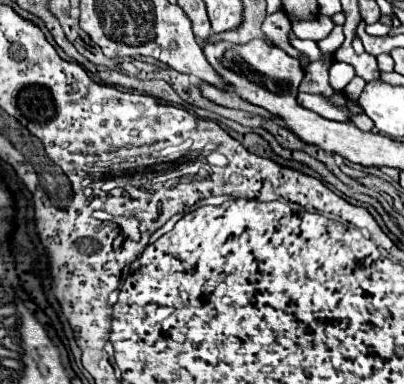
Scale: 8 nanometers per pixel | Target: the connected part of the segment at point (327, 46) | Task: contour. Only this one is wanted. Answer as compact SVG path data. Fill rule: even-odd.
M336 25L325 39L318 42L318 45L324 54L334 53L342 45L343 41L343 25Z

